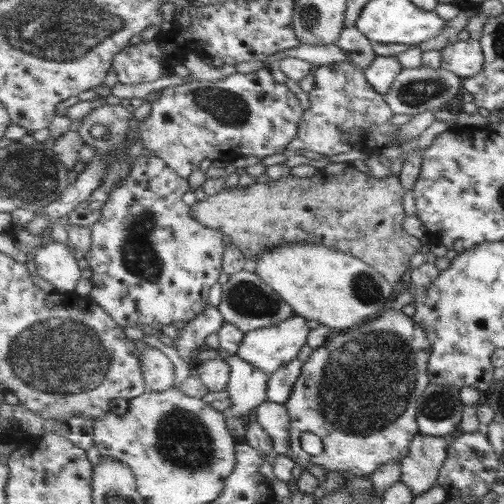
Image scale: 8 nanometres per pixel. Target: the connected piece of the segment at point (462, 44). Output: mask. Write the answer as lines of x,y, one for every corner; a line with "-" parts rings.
480,39
457,41
442,50
442,66
462,79
477,76
483,72
486,58

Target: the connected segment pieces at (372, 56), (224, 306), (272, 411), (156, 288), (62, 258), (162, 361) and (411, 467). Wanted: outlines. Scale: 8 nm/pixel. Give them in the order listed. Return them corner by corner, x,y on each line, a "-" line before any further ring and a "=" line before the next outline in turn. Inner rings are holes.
355,26
343,30
336,43
348,54
348,60
352,65
358,66
363,72
366,72
378,55
373,41
364,36
=
250,266
230,275
228,281
222,285
222,292
218,309
226,322
238,326
244,333
275,326
295,316
294,307
285,302
=
267,400
261,406
258,406
255,411
256,420
271,436
276,453
289,456
289,453
291,453
289,431
291,431
292,418
288,408
283,404
=
139,155
133,160
130,173
124,180
126,181
123,181
110,192
108,201
103,207
101,218
90,228
92,230
93,246
85,254
85,258
92,268
90,280
93,286
89,296
123,327
135,326
141,328
141,326
150,326
156,330
160,330
163,326
169,326
173,322
192,321
206,310
209,304
209,292
217,284
219,274
223,270
223,252
225,252
225,244
223,244
224,234
219,230
205,226
194,217
192,208
183,202
183,196
192,190
190,182
187,178
183,178
178,171
173,170
162,158
156,155
=
47,240
33,255
37,273
54,284
58,292
71,293
81,280
81,268
72,248
=
149,347
141,352
142,371
146,385
151,391
172,389
175,384
175,366
169,360
167,352
=
422,433
411,442
409,455
400,462
401,482
407,483
417,498
437,484
449,442
449,439

